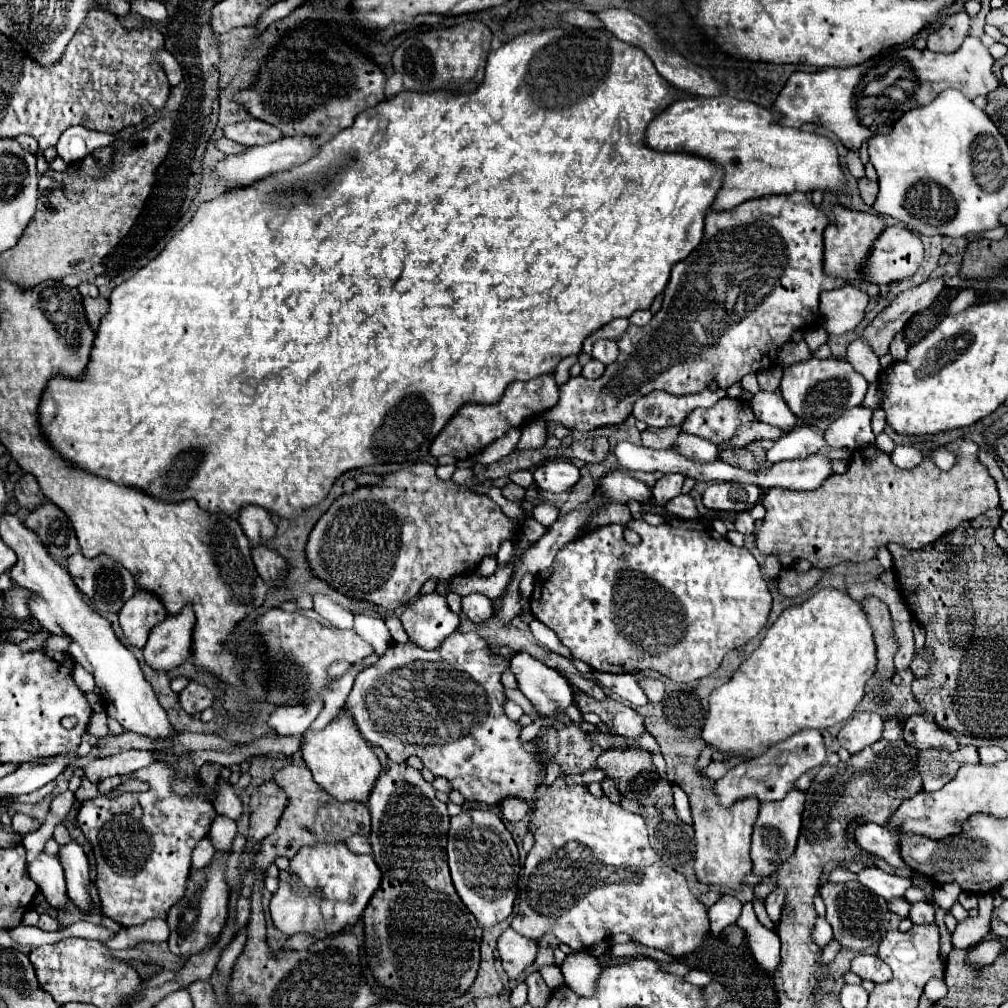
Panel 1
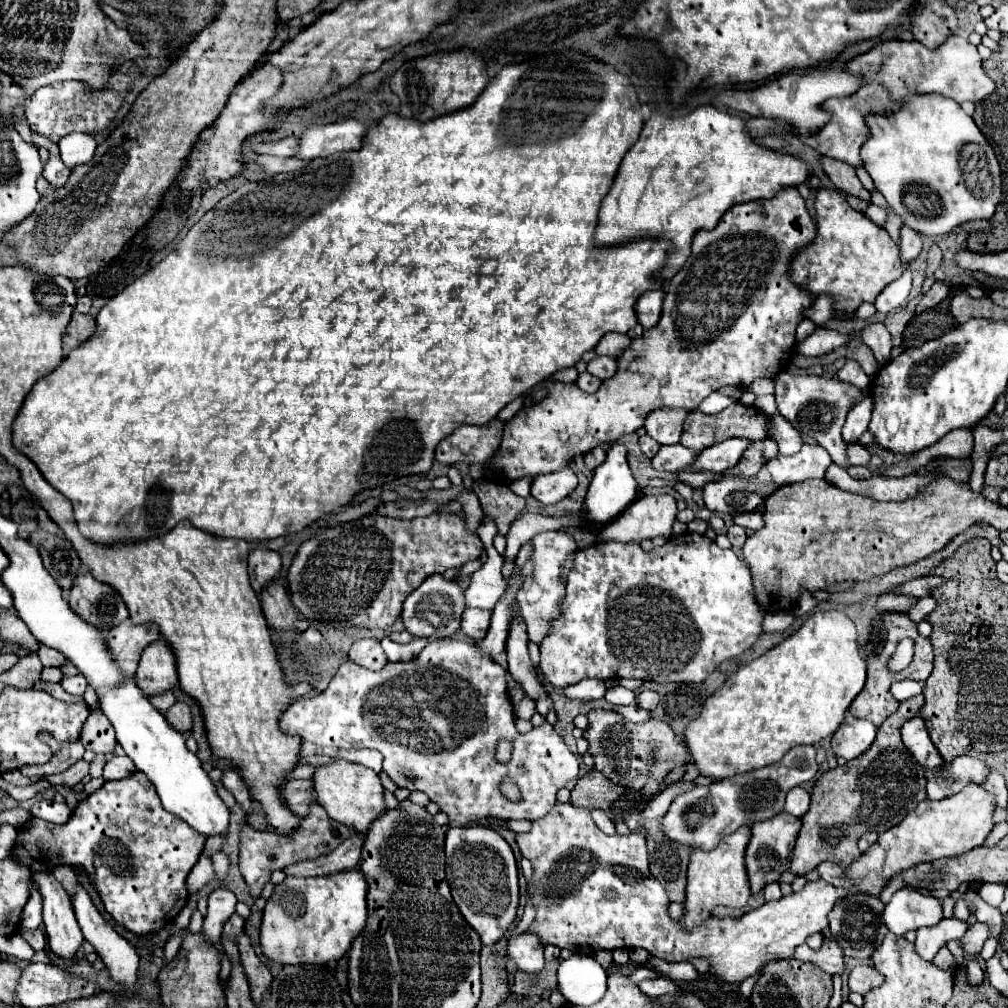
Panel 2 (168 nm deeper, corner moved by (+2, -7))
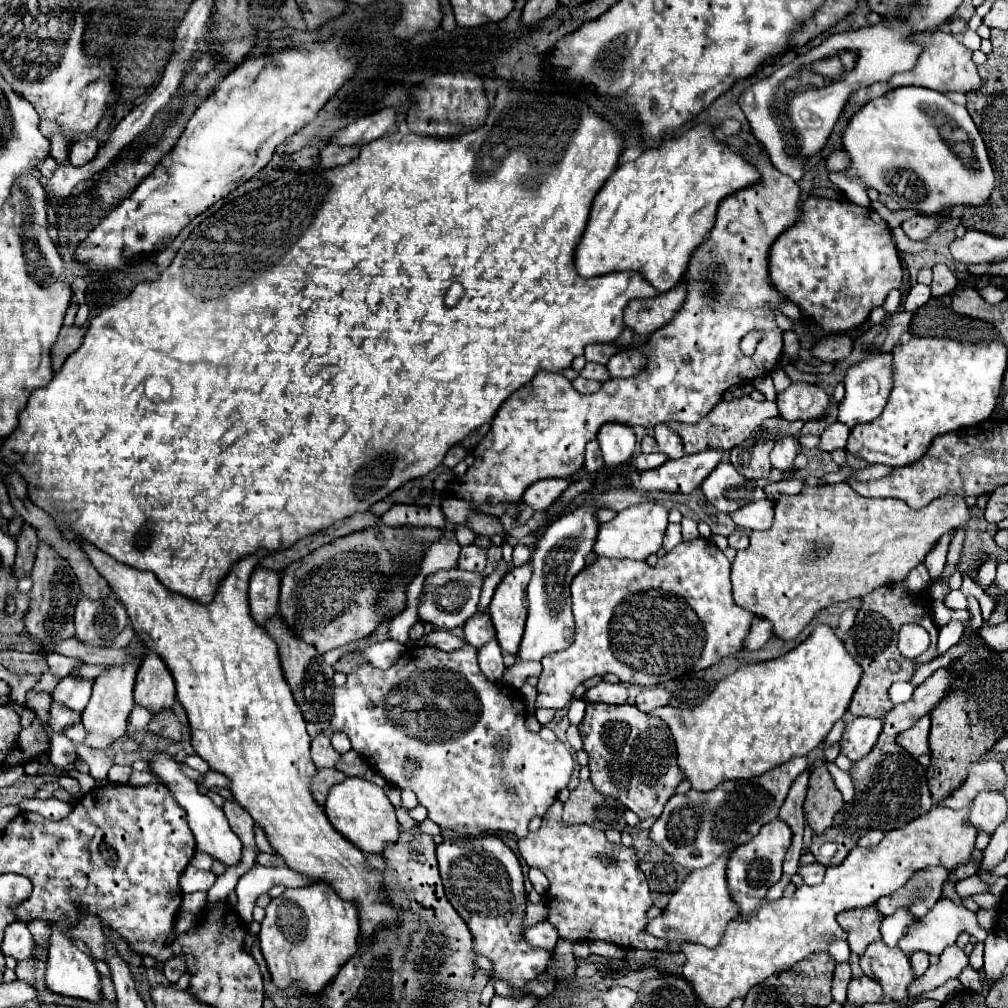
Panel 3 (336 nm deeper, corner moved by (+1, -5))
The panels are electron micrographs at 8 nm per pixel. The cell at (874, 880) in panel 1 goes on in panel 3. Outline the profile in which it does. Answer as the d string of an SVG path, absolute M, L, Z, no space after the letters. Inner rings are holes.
M812 863L812 865L798 867L798 873L802 875L802 879L804 879L806 885L818 885L824 879L826 867L822 863Z

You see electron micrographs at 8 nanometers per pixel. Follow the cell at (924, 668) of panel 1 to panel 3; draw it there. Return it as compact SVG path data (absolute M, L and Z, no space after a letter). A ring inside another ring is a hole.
M892 583L892 585L884 585L880 589L874 589L870 595L866 595L862 599L862 607L856 615L856 623L850 629L848 637L846 637L846 649L848 653L856 659L856 663L862 667L864 675L860 685L856 687L856 693L852 697L852 703L848 707L848 711L852 715L870 715L876 719L884 719L884 715L894 707L894 703L888 697L888 689L890 685L896 681L910 681L912 675L916 673L918 665L924 665L928 661L932 661L936 657L936 641L938 641L938 629L934 627L928 609L920 607L914 599L914 595L910 595L910 591L906 591L900 583ZM904 623L916 623L920 627L924 627L930 633L930 647L926 653L922 653L916 659L906 659L902 657L902 653L898 651L898 631ZM888 659L898 659L900 661L900 671L898 673L890 673L888 671Z

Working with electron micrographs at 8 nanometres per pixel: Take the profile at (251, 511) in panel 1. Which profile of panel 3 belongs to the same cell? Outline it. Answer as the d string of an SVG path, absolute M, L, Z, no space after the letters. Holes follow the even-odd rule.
M256 567L250 579L250 609L256 617L256 623L264 625L268 617L278 611L280 595L280 575L266 567Z

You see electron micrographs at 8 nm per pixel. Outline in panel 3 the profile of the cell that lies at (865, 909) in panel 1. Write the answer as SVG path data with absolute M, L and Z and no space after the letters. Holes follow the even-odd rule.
M876 905L844 911L836 917L836 921L846 931L848 935L846 941L850 945L850 951L856 955L862 955L870 943L882 939L880 935L882 915L876 909Z

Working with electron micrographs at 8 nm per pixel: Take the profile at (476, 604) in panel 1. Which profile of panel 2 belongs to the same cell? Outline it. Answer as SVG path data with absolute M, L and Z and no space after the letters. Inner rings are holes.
M465 609L463 613L463 621L461 621L461 631L471 637L473 641L481 641L487 635L489 629L489 619L491 619L491 611L485 609Z

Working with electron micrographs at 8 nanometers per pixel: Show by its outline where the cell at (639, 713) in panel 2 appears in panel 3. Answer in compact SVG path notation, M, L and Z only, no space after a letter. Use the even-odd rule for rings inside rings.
M820 623L804 643L786 655L762 663L742 665L736 673L722 679L710 693L708 707L700 703L688 713L682 713L666 705L652 709L648 715L660 717L666 725L670 725L670 731L676 739L680 769L684 769L686 777L692 781L692 787L698 791L710 791L724 779L750 779L786 763L794 755L810 753L826 739L832 725L846 713L860 679L862 667L844 649L844 643L834 635L834 629L826 623Z

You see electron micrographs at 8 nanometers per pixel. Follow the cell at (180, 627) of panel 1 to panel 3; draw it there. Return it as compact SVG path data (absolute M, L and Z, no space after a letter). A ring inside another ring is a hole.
M150 651L142 659L142 665L138 669L134 701L136 701L136 705L142 705L154 713L160 713L162 709L172 707L176 701L174 679L172 679L166 663L154 651Z

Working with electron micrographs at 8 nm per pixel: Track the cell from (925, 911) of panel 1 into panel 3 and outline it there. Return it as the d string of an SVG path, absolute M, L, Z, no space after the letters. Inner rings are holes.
M916 951L916 953L910 955L910 963L912 963L912 967L914 967L914 973L916 973L916 975L922 975L922 973L928 969L928 955Z

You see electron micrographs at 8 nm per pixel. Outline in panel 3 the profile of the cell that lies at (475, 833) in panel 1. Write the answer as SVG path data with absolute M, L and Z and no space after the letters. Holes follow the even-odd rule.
M494 835L468 839L450 837L438 845L436 855L446 897L468 923L476 953L494 963L494 975L506 983L512 983L514 987L522 987L526 981L532 981L544 973L552 953L526 945L524 937L520 935L526 913L526 891L520 861L510 847L506 847Z

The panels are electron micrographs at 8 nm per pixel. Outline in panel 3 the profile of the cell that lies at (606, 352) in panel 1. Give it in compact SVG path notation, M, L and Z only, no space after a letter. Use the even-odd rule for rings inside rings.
M586 363L586 367L580 371L580 375L586 379L594 379L594 381L608 381L610 379L606 365L600 365L600 363Z

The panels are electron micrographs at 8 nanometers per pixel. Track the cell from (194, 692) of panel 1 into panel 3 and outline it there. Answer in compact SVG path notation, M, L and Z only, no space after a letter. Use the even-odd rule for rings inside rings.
M164 709L158 715L154 715L148 729L152 733L168 737L172 741L180 741L180 737L182 737L182 725L180 725L180 721L178 721L178 717L174 715L172 709Z

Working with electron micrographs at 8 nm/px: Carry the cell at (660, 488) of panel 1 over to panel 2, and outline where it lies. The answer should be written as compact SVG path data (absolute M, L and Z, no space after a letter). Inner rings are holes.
M641 495L617 519L603 527L603 531L599 533L599 541L641 543L657 535L669 539L675 515L677 505L673 495Z

